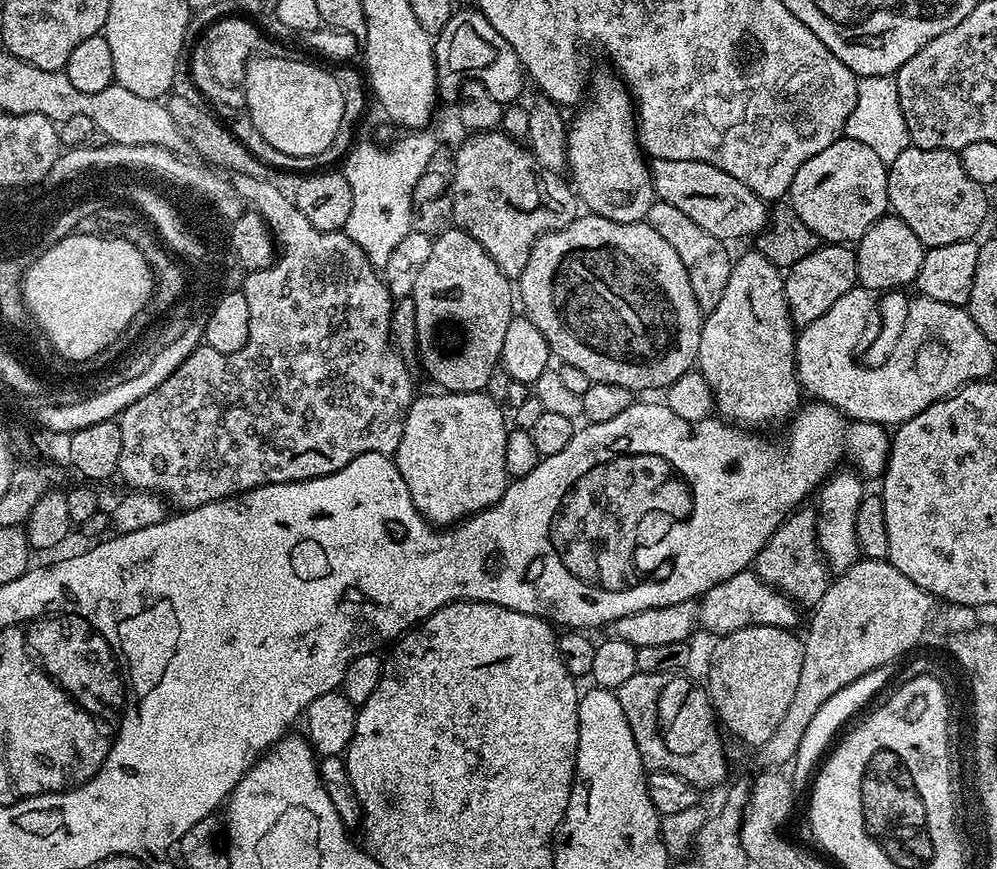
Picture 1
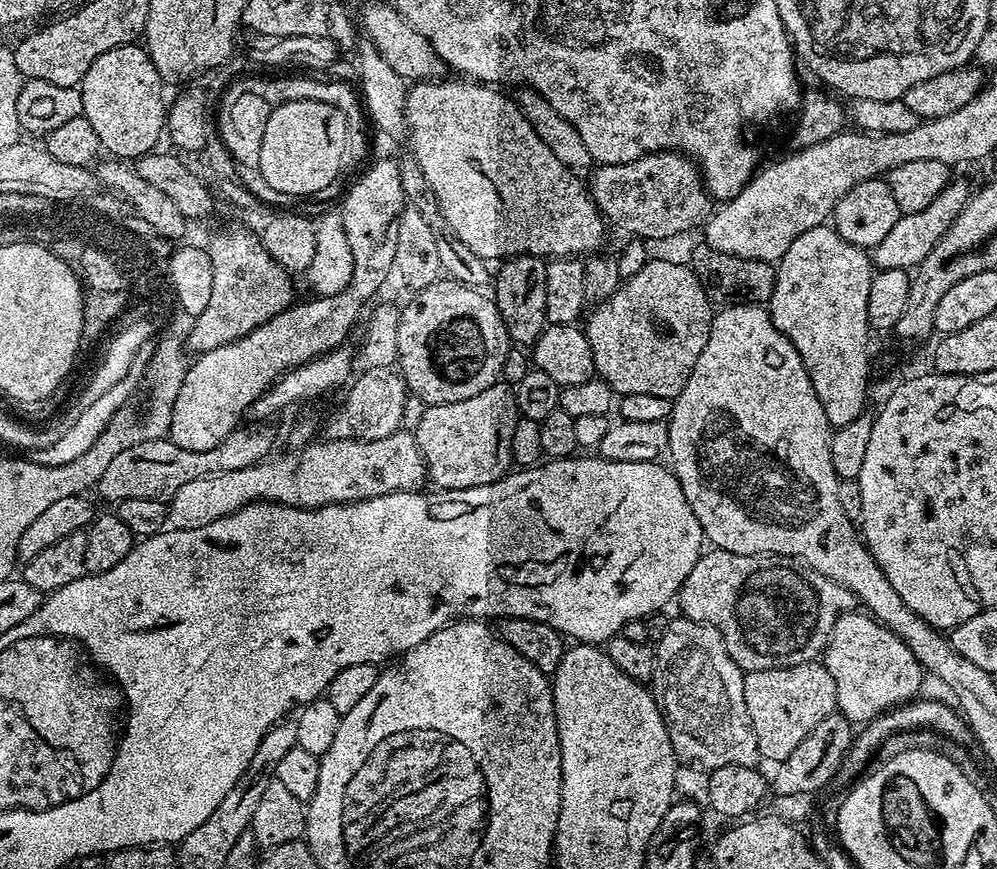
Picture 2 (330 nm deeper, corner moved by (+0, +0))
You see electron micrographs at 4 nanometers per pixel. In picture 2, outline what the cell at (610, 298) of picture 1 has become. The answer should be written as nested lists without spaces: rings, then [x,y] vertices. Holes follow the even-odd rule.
[[[656,258],[649,259],[638,274],[627,277],[612,296],[592,309],[592,317],[591,312],[587,317],[586,331],[599,379],[605,380],[613,393],[620,396],[658,394],[667,400],[675,398],[682,386],[686,386],[694,370],[694,362],[698,362],[698,354],[702,354],[702,346],[706,346],[708,341],[714,315],[713,301],[687,263],[675,264],[672,260]]]

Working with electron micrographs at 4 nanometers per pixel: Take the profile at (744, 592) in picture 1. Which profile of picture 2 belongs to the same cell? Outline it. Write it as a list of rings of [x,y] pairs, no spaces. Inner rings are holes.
[[[860,610],[841,612],[840,617],[834,622],[828,646],[822,653],[822,663],[828,669],[830,678],[834,678],[839,715],[845,716],[854,726],[867,726],[889,710],[916,700],[921,695],[920,687],[926,679],[924,669],[920,667],[914,654],[910,654],[910,646],[906,646],[902,638],[895,636],[879,620]]]

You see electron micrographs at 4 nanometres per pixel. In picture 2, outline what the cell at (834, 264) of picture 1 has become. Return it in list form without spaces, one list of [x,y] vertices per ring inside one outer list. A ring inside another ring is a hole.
[[[953,179],[942,190],[942,194],[938,194],[938,198],[934,198],[934,202],[930,202],[930,206],[926,206],[926,210],[918,210],[917,212],[906,212],[900,215],[898,222],[894,222],[890,234],[886,234],[886,238],[882,238],[882,242],[878,242],[870,249],[872,263],[877,269],[885,268],[886,270],[905,270],[915,269],[917,264],[921,264],[926,258],[926,254],[930,254],[930,250],[934,250],[934,246],[942,238],[942,234],[946,234],[946,230],[950,230],[950,226],[954,222],[954,218],[958,218],[958,214],[962,214],[962,210],[968,204],[970,195],[970,187],[964,180]]]

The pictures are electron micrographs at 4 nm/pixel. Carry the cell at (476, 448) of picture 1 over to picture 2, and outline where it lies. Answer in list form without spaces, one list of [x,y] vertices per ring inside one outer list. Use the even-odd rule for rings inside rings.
[[[494,383],[462,402],[429,404],[423,410],[414,431],[427,479],[437,489],[486,486],[508,475],[513,463],[510,438],[514,438],[518,413],[516,393],[507,383]]]

